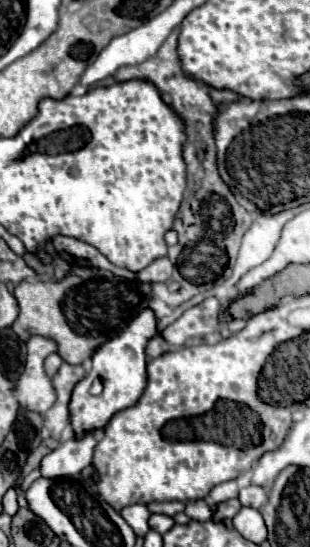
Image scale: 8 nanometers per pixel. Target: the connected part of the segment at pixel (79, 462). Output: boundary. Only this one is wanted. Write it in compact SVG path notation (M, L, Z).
M90 432L82 440L68 440L60 444L56 450L46 454L46 458L42 458L40 462L42 478L74 476L82 468L90 466L96 442L98 442L98 436Z

